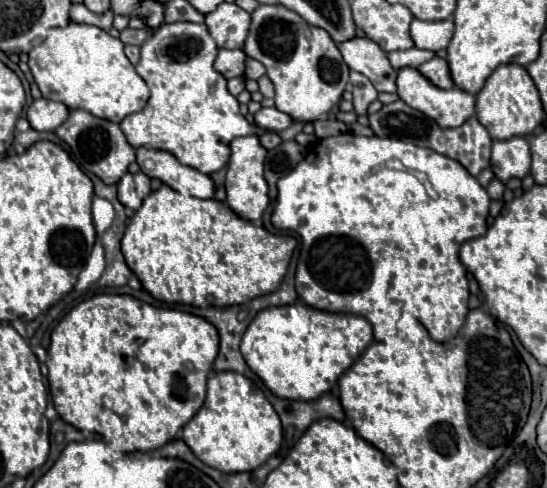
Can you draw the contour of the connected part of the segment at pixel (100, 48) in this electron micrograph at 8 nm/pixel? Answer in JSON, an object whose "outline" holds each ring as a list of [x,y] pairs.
{"outline":[[[74,21],[66,27],[54,27],[44,43],[28,55],[28,65],[42,97],[60,101],[68,109],[86,109],[100,119],[120,123],[126,115],[144,109],[150,97],[146,81],[124,55],[124,43],[100,27]]]}

